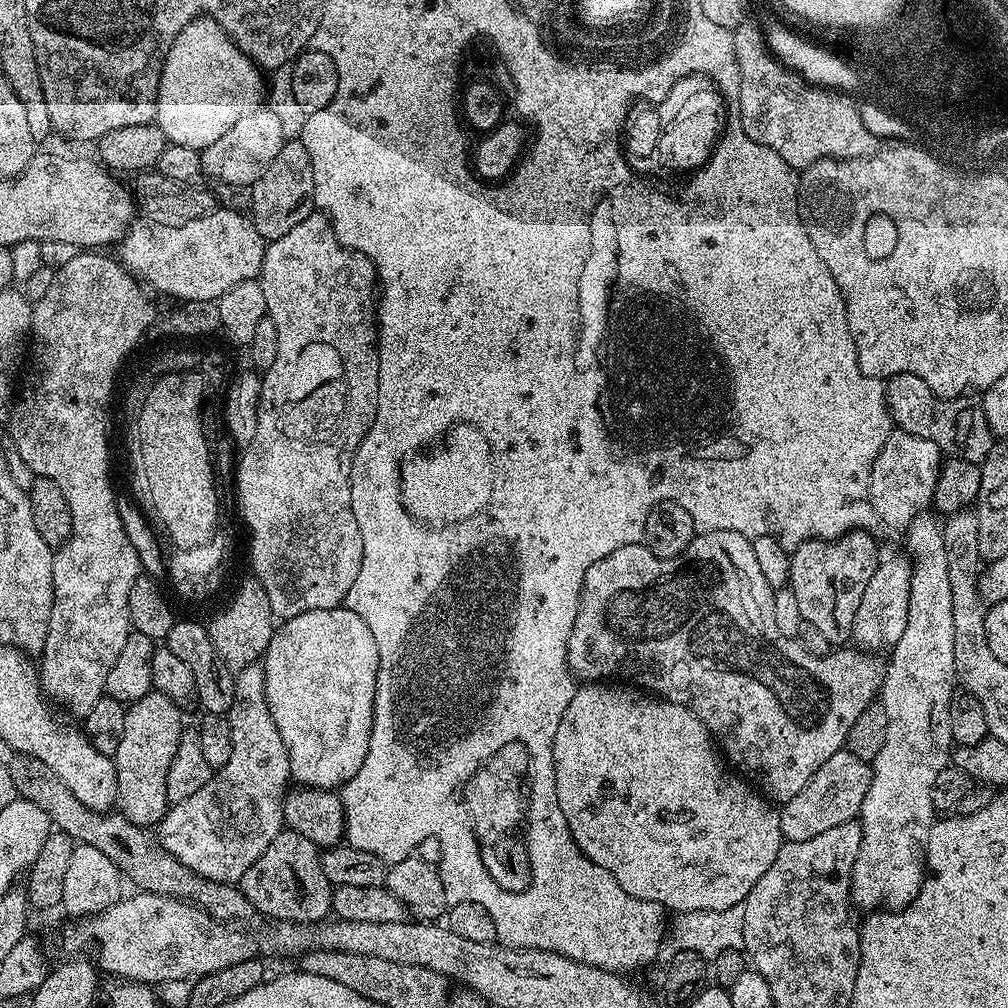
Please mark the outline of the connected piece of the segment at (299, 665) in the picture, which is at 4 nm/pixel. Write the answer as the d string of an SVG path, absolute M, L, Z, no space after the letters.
M346 606L335 611L331 608L306 610L306 614L292 616L273 631L270 646L262 657L262 667L266 702L274 717L274 726L278 726L278 734L282 734L282 742L288 748L292 780L306 788L343 788L347 780L362 770L370 742L378 678L378 646L374 634L370 634L370 626Z

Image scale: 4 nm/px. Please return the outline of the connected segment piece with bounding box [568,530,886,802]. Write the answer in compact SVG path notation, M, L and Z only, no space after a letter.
M734 530L701 532L693 538L692 547L672 560L658 558L651 550L645 548L643 543L622 546L614 550L614 554L606 554L606 558L594 562L594 566L586 570L578 614L574 618L574 630L570 630L568 639L568 668L572 671L573 677L580 682L600 682L605 678L640 676L638 684L641 689L689 708L708 727L717 745L722 749L727 763L737 773L746 774L747 779L769 801L789 800L794 798L794 794L798 794L798 790L802 790L802 786L806 786L806 782L810 782L810 778L818 770L818 766L822 766L822 762L829 760L835 752L841 751L847 745L850 726L854 726L854 722L858 722L858 714L862 714L862 710L869 708L877 699L880 687L884 684L886 664L883 659L879 660L876 657L879 655L869 654L852 646L840 646L826 656L815 656L800 643L799 639L784 636L782 630L778 630L778 622L774 622L773 595L774 589L766 582L766 578L762 578L762 569L758 567L758 562L754 558L752 540Z

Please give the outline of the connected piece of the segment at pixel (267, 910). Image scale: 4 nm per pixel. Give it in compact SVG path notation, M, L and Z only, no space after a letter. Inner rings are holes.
M282 830L258 854L254 866L242 874L238 887L244 897L255 906L261 917L269 916L272 922L317 925L329 919L332 910L333 885L322 871L321 849L302 834Z

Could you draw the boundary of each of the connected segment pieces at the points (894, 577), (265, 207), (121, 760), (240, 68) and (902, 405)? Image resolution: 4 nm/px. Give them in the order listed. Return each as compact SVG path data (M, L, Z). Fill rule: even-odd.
M892 556L889 560L888 557L881 559L866 586L866 591L862 593L862 602L858 602L858 614L854 618L852 640L861 649L888 650L898 642L898 638L902 638L902 630L906 630L911 577L912 566L907 559L904 561L900 556Z
M298 138L285 139L282 150L278 150L274 162L266 166L266 170L258 178L256 184L251 185L252 211L250 217L260 235L268 242L282 238L282 234L290 234L298 222L302 222L314 210L316 199L314 198L314 182L312 181L312 159L306 154L306 146Z
M155 690L127 705L126 726L122 730L122 742L118 742L114 757L118 774L116 802L120 815L139 828L151 829L159 825L169 810L166 774L170 774L170 762L174 762L174 754L178 754L182 731L180 712L181 705Z
M192 20L181 30L164 56L154 123L162 130L167 143L203 150L218 142L218 138L222 138L222 134L226 134L226 130L230 130L238 118L246 118L246 114L256 111L265 103L264 76L262 69L230 39L217 20Z
M898 374L887 377L884 396L888 400L892 423L899 431L926 438L926 442L934 442L941 453L971 464L980 464L986 454L990 454L994 433L986 422L983 403L975 395L956 396L947 400L936 396L934 390L930 390L930 386L918 378L918 374Z

